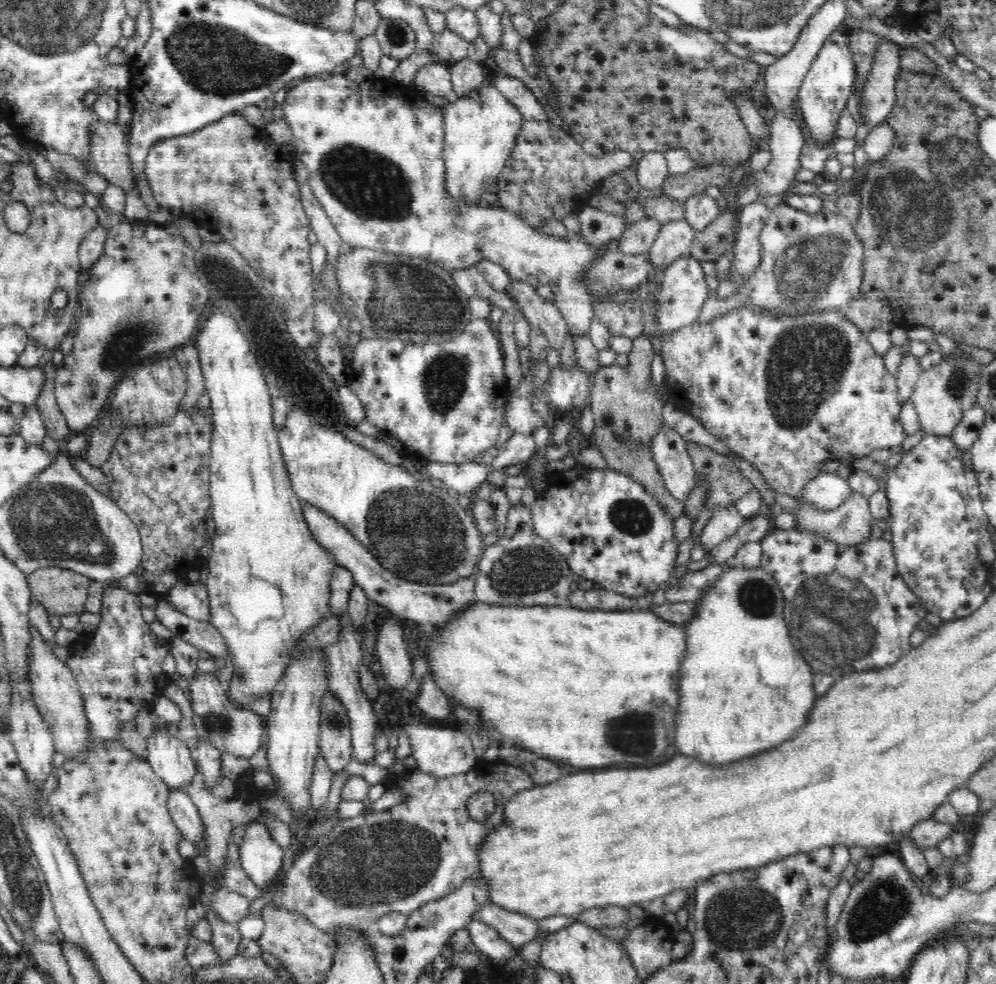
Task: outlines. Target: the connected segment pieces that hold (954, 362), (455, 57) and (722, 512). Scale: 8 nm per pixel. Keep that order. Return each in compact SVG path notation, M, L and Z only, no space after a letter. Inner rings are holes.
M959 350L943 356L943 359L922 374L916 381L914 392L910 398L918 414L919 426L925 430L925 434L948 436L962 420L964 410L976 406L976 394L980 390L980 362L971 355Z
M447 26L433 34L433 52L444 64L458 63L471 55L470 43Z
M735 504L721 507L716 511L708 524L704 526L700 538L706 555L710 554L720 542L730 538L734 532L737 532L738 528L744 525L744 519L736 509Z

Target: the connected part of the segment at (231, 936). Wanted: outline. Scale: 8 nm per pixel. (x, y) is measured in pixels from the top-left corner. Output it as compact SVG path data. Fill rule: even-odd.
M207 912L207 919L213 930L209 942L218 954L219 962L228 962L237 954L240 939L243 938L238 930L237 922L220 920L216 914L211 914L211 912Z

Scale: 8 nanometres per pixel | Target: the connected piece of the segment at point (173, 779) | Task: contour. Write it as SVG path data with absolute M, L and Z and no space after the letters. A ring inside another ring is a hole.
M151 735L147 738L147 761L153 771L170 787L184 789L196 778L196 761L192 759L191 746L179 736L157 737Z

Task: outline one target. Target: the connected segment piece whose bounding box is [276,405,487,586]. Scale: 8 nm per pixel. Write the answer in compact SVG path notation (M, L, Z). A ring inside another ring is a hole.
M292 405L292 408L288 411L285 425L276 429L279 438L278 444L280 445L287 473L291 480L291 486L295 490L299 500L302 503L312 503L316 508L326 512L328 516L338 520L338 522L349 530L350 534L352 534L356 540L367 548L378 562L382 564L383 568L386 568L387 571L392 572L395 576L402 579L410 580L417 584L428 584L429 586L450 584L456 582L456 580L460 580L460 578L473 577L478 562L480 562L480 558L482 557L482 554L484 554L484 550L486 550L487 546L484 545L484 536L476 527L473 515L470 513L470 510L465 510L460 506L457 495L454 495L449 490L436 488L436 486L432 486L429 481L418 480L412 473L403 470L402 467L391 465L369 449L356 445L356 443L344 437L342 433L338 433L332 428L326 428L320 424L316 424L314 416L296 405Z

